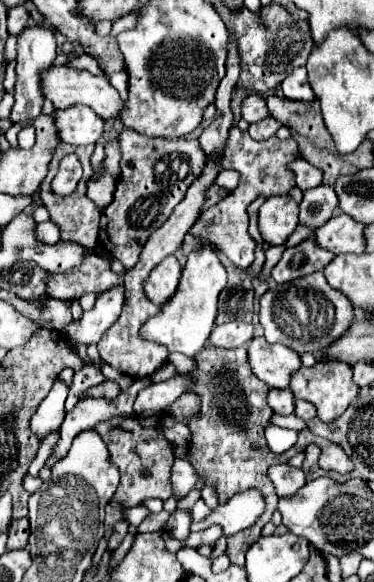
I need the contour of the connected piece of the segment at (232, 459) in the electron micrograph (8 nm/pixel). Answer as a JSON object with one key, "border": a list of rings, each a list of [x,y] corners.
{"border":[[[206,346],[200,354],[196,354],[196,368],[186,376],[194,382],[188,392],[194,392],[202,400],[200,412],[186,422],[192,432],[190,462],[196,468],[198,476],[204,476],[206,484],[216,486],[220,502],[248,488],[262,490],[266,498],[266,510],[258,518],[258,522],[250,530],[242,530],[240,534],[228,536],[226,552],[230,554],[232,564],[244,566],[244,554],[260,538],[262,526],[270,522],[278,504],[274,484],[268,478],[268,468],[274,464],[286,464],[294,454],[304,452],[304,448],[314,440],[314,436],[310,432],[304,432],[304,446],[292,446],[288,452],[282,454],[270,452],[264,438],[264,428],[270,424],[274,410],[266,402],[268,386],[260,382],[248,366],[246,348],[226,350]]]}

